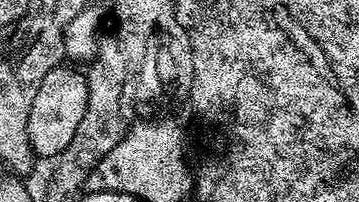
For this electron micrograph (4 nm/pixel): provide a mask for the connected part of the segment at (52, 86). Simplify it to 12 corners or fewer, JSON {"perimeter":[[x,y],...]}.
{"perimeter":[[58,67],[35,91],[27,135],[56,158],[87,111],[85,73]]}

